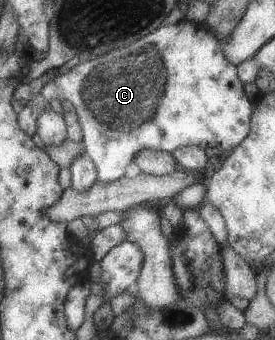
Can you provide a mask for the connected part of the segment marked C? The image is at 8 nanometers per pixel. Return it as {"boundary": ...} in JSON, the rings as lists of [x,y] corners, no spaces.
{"boundary":[[[183,19],[173,25],[160,25],[156,30],[149,32],[136,42],[114,49],[112,52],[108,52],[108,54],[92,57],[90,60],[86,60],[86,62],[78,61],[68,72],[64,72],[64,74],[57,72],[56,78],[52,78],[50,82],[44,84],[39,93],[45,101],[60,98],[60,101],[68,100],[68,102],[72,104],[82,134],[81,143],[93,160],[96,170],[96,181],[102,182],[102,184],[108,184],[108,182],[112,182],[112,180],[124,177],[124,168],[126,168],[127,163],[132,162],[132,158],[134,158],[140,150],[150,149],[171,153],[173,150],[176,150],[176,148],[182,146],[198,146],[198,148],[202,148],[202,150],[205,148],[218,148],[219,150],[230,148],[230,150],[232,150],[241,140],[244,140],[244,138],[248,136],[248,132],[250,132],[252,104],[246,97],[242,88],[243,86],[243,82],[240,82],[240,79],[238,79],[236,67],[224,56],[220,48],[219,39],[211,32],[208,32],[203,25]]]}

